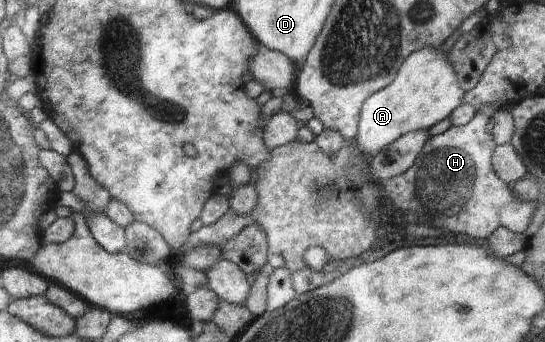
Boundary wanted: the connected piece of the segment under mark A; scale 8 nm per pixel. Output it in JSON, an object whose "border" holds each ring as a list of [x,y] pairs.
{"border":[[[427,46],[409,54],[409,58],[405,58],[405,62],[399,67],[393,82],[374,92],[363,102],[354,139],[361,152],[373,156],[404,134],[427,131],[437,122],[448,118],[463,103],[465,92],[459,88],[455,70],[447,58],[448,55],[440,49]]]}

